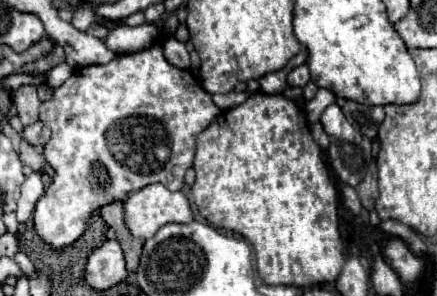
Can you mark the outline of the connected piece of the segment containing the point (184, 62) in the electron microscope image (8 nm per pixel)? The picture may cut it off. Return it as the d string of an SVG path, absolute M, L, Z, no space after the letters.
M166 39L164 41L164 55L166 55L168 63L172 63L178 69L188 69L190 67L190 55L188 55L184 43L180 43L176 39Z

